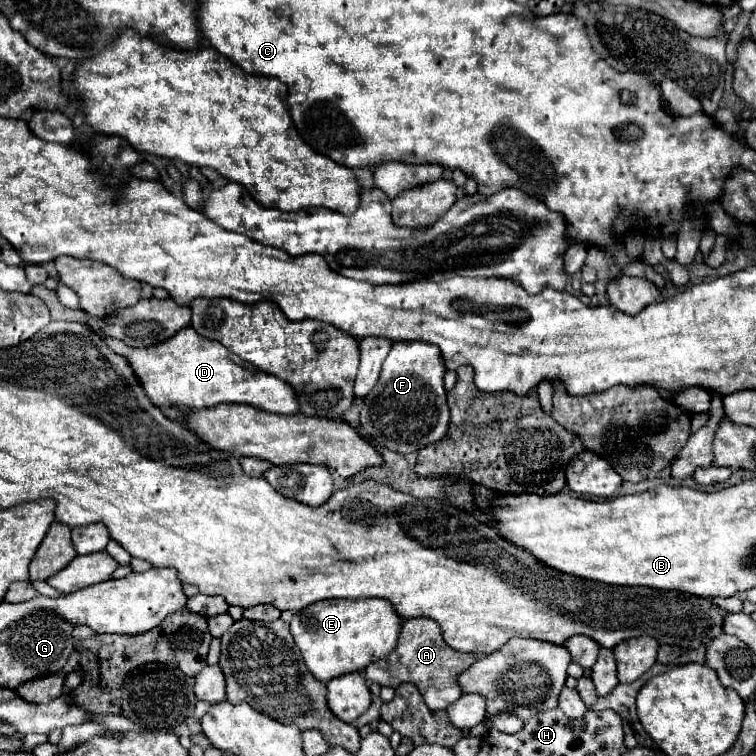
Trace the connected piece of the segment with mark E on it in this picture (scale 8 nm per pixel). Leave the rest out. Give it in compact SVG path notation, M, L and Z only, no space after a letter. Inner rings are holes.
M329 599L295 613L291 635L311 675L327 683L333 677L363 671L369 663L389 655L397 645L399 621L399 615L385 599Z

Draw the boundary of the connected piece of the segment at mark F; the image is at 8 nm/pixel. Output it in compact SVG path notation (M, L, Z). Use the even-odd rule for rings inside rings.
M393 343L377 385L361 409L361 433L379 447L401 455L415 453L447 433L449 407L443 387L445 365L441 351L429 343Z

